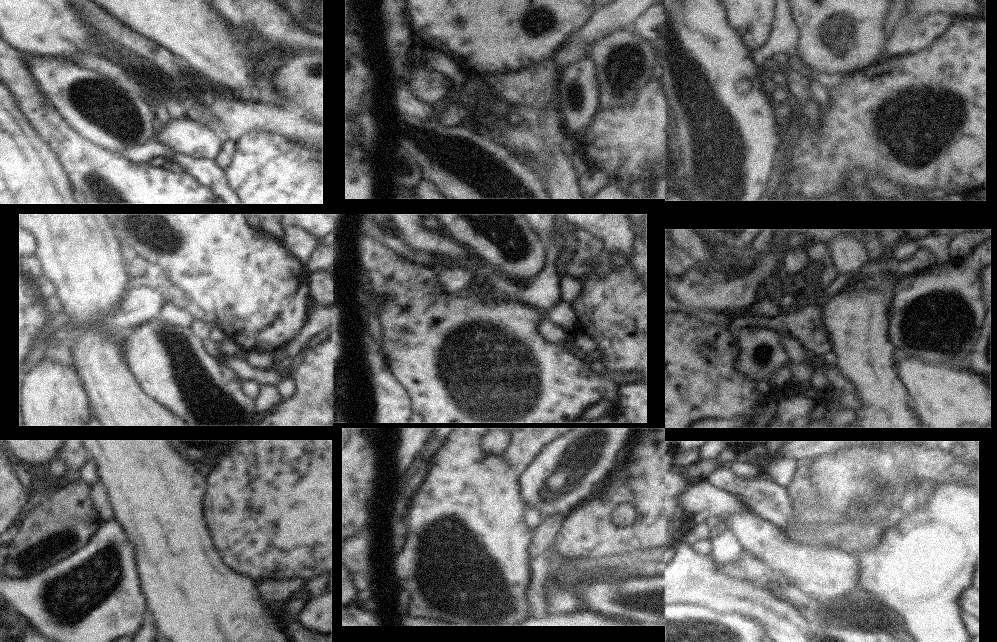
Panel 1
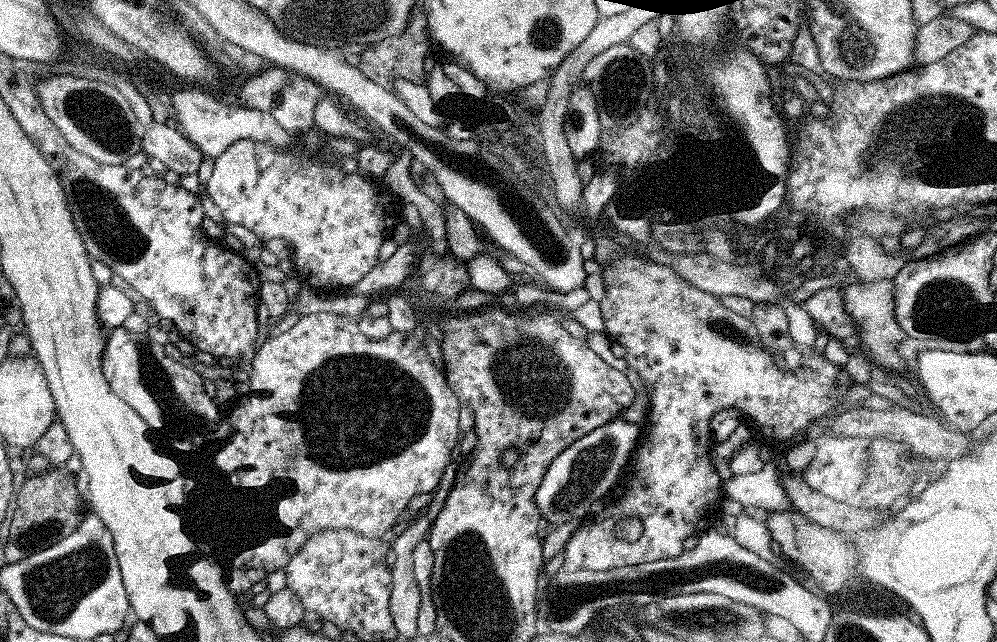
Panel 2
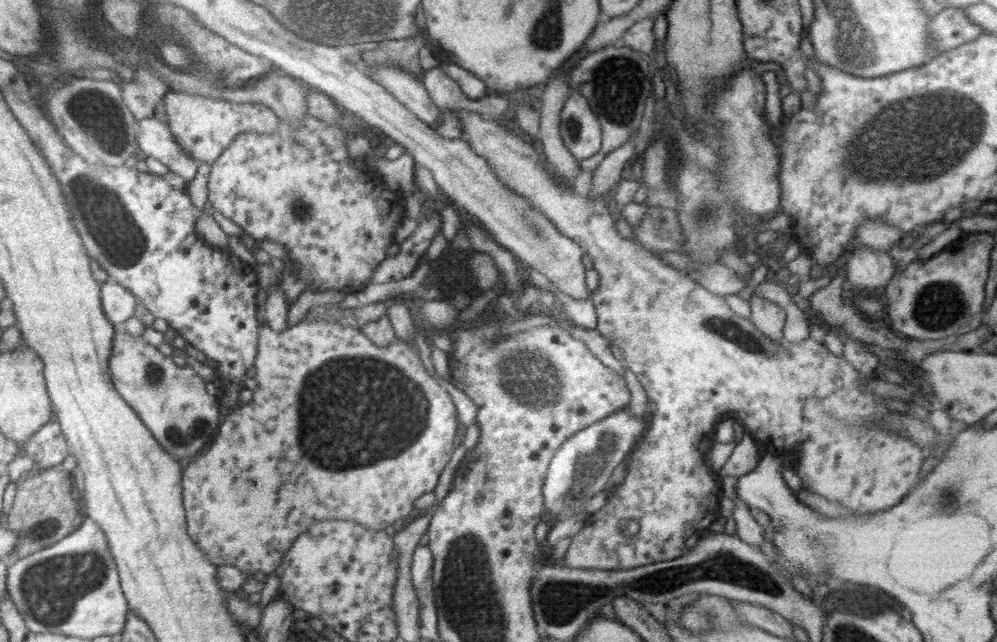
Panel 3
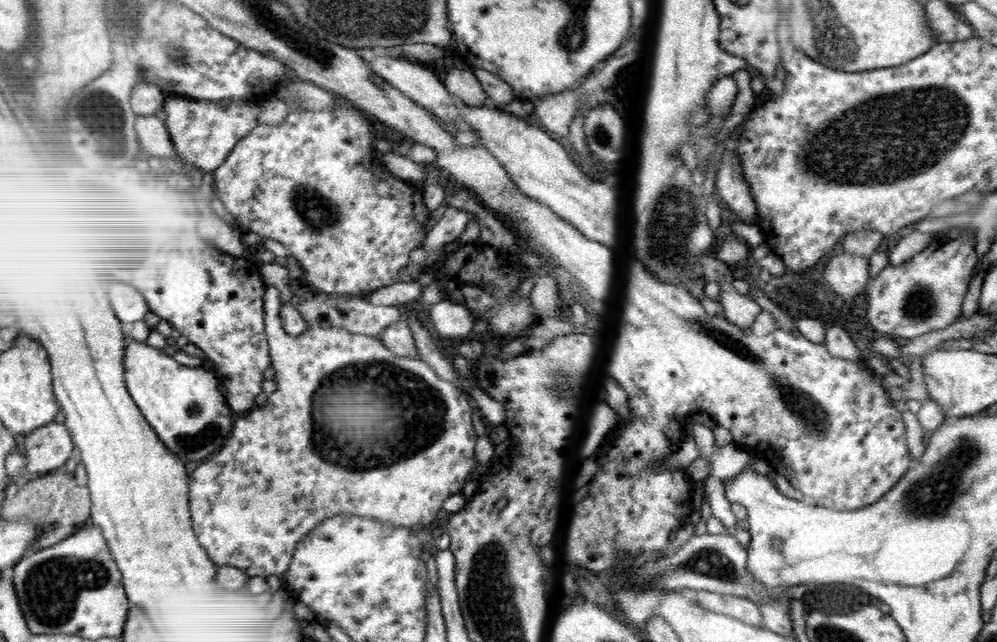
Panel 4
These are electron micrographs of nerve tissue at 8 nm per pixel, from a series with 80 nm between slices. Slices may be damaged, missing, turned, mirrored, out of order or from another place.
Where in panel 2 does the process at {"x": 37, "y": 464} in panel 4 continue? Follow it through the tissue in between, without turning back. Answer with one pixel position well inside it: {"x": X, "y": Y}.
{"x": 55, "y": 444}

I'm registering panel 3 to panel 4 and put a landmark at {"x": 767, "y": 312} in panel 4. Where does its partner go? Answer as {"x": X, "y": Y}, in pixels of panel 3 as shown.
{"x": 791, "y": 315}

